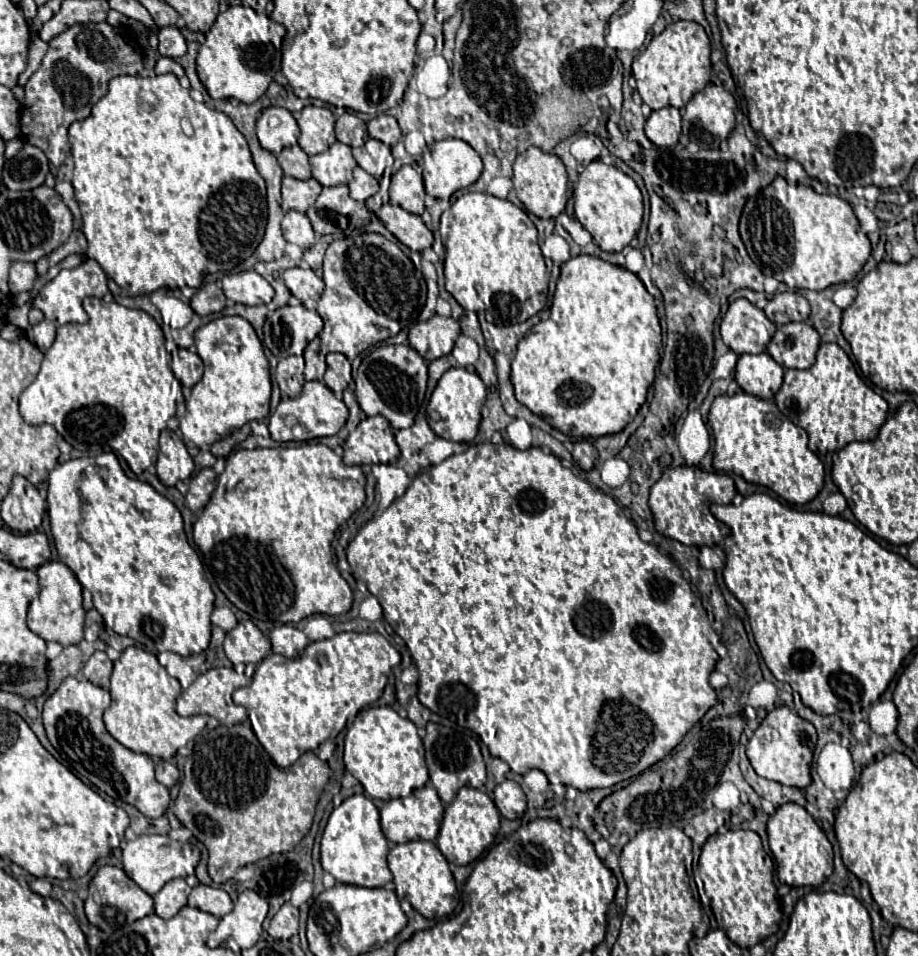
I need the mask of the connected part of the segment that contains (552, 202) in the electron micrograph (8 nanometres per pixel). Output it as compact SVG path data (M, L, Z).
M530 147L524 153L520 153L514 161L512 183L514 183L516 195L524 203L524 207L540 219L558 217L566 207L566 201L568 201L568 175L566 175L564 163L554 153L544 153L538 147Z

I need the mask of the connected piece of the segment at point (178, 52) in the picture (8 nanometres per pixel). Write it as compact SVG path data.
M164 27L158 31L158 53L170 59L178 59L186 53L186 41L178 27Z

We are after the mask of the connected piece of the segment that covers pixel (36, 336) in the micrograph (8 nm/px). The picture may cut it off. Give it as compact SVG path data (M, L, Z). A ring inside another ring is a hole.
M86 259L80 267L76 269L60 269L60 273L48 281L38 297L34 299L34 307L38 307L46 317L42 323L34 325L30 329L30 337L32 341L42 349L46 351L52 343L54 343L54 337L56 337L56 329L64 323L86 323L88 321L88 315L86 311L82 309L82 301L84 297L104 297L108 293L108 285L106 285L106 273L102 271L102 267L94 261L94 259Z

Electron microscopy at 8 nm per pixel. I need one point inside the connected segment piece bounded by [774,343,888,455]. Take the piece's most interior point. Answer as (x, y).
(829, 401)

